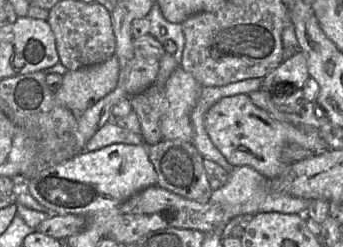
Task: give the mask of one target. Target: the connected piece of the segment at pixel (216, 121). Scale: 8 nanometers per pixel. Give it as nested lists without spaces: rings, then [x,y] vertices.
[[[249,95],[221,98],[208,109],[204,123],[211,141],[232,166],[249,166],[267,179],[280,175],[285,169],[283,149],[287,141],[284,126],[288,124],[272,118],[256,106]]]

